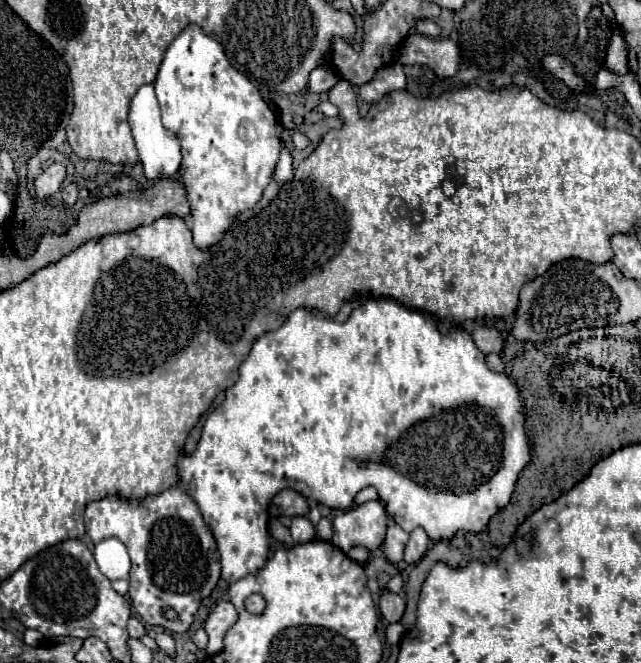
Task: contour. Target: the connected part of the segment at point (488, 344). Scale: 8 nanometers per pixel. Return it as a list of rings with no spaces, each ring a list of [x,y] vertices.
[[[479,327],[473,333],[473,341],[479,351],[487,353],[501,353],[503,351],[503,337],[495,327]]]

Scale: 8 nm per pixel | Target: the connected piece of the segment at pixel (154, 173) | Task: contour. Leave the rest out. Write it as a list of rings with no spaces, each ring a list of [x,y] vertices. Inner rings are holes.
[[[143,85],[133,101],[131,101],[131,109],[129,109],[129,127],[139,151],[139,161],[143,163],[143,171],[147,179],[161,179],[161,177],[171,177],[175,173],[179,173],[183,169],[183,155],[181,155],[181,141],[179,137],[165,129],[161,125],[161,111],[159,111],[159,103],[157,103],[157,95],[153,85]]]

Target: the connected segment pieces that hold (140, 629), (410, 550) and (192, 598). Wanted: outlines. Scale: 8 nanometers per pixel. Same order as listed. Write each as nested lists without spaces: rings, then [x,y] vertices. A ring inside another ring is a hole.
[[[131,617],[129,623],[127,623],[127,633],[133,639],[141,639],[145,635],[145,627],[143,627],[143,623],[137,617]]]
[[[415,529],[415,531],[411,533],[411,539],[409,539],[407,547],[405,547],[405,563],[407,563],[407,565],[417,563],[417,561],[425,555],[427,547],[429,547],[429,537],[427,537],[427,533],[425,533],[423,529]]]
[[[179,487],[145,497],[143,501],[107,497],[87,505],[83,517],[91,539],[117,537],[127,547],[131,555],[129,597],[137,615],[149,625],[161,625],[173,633],[185,633],[193,623],[201,599],[215,587],[203,583],[217,583],[221,577],[215,539],[193,499]],[[165,607],[177,613],[175,621],[163,617]]]

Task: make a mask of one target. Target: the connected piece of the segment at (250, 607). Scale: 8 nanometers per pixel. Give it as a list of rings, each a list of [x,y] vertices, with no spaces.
[[[251,595],[245,601],[245,609],[253,615],[261,615],[265,611],[265,599],[261,595]]]

